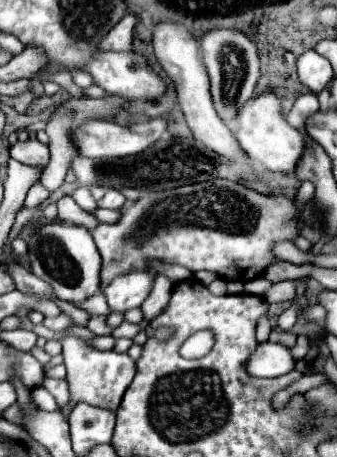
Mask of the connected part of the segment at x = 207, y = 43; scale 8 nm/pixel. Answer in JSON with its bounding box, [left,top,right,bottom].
[200,30,260,122]

